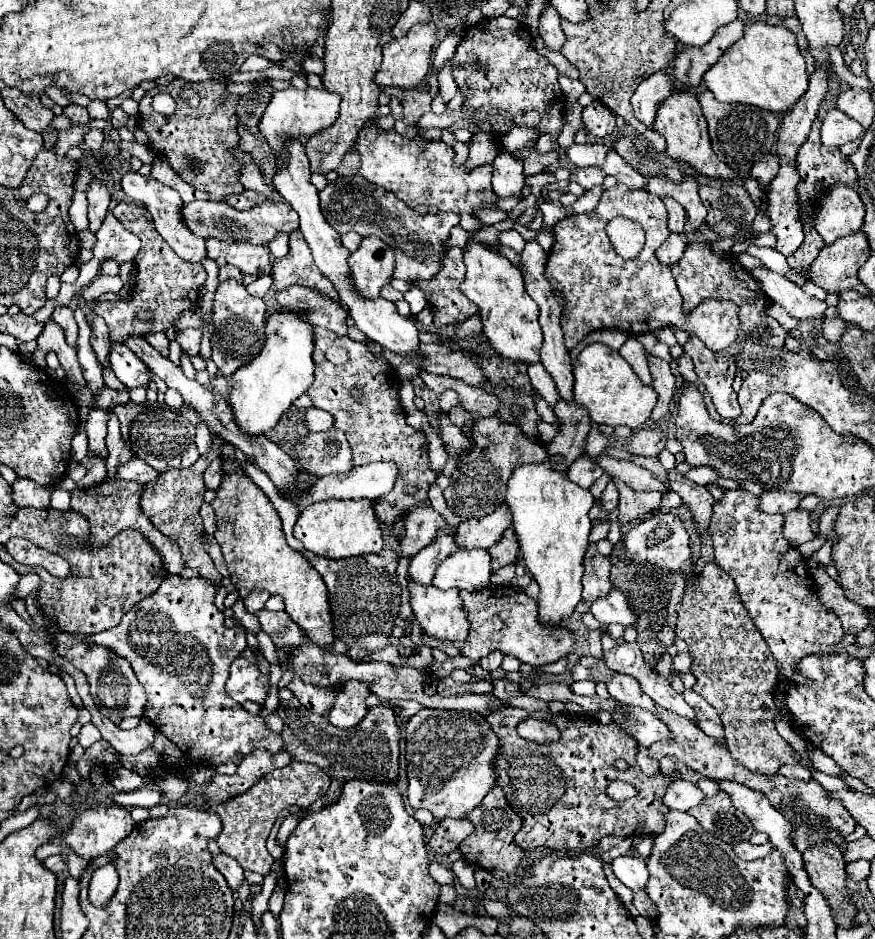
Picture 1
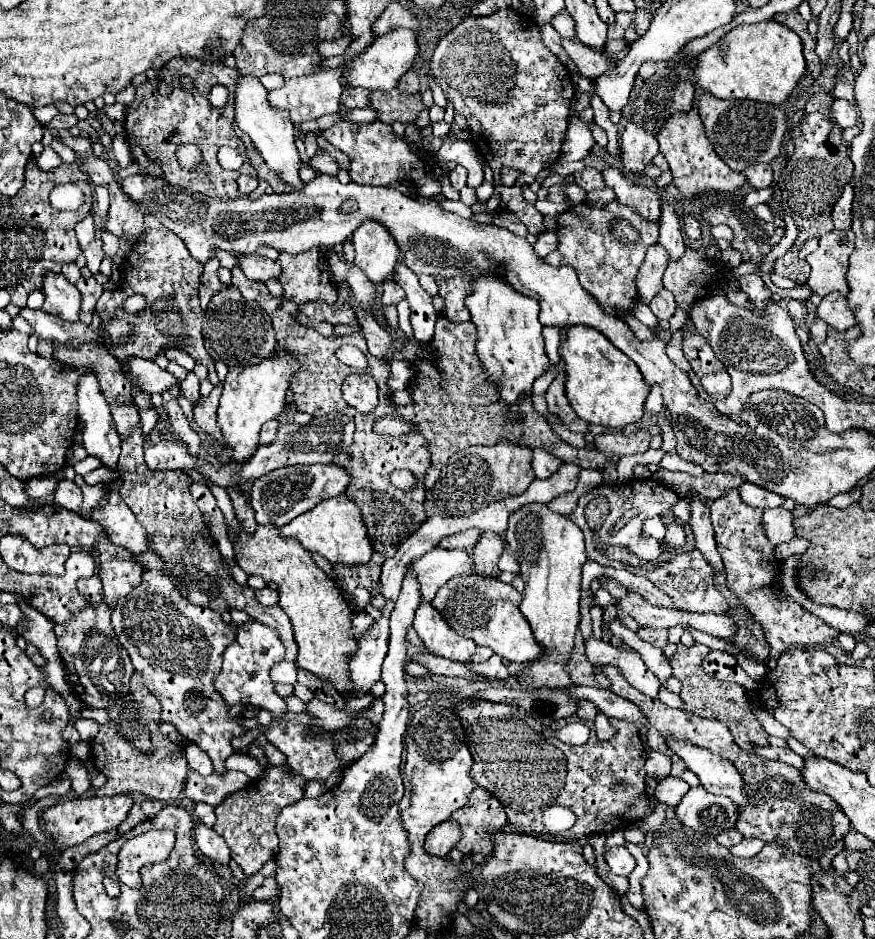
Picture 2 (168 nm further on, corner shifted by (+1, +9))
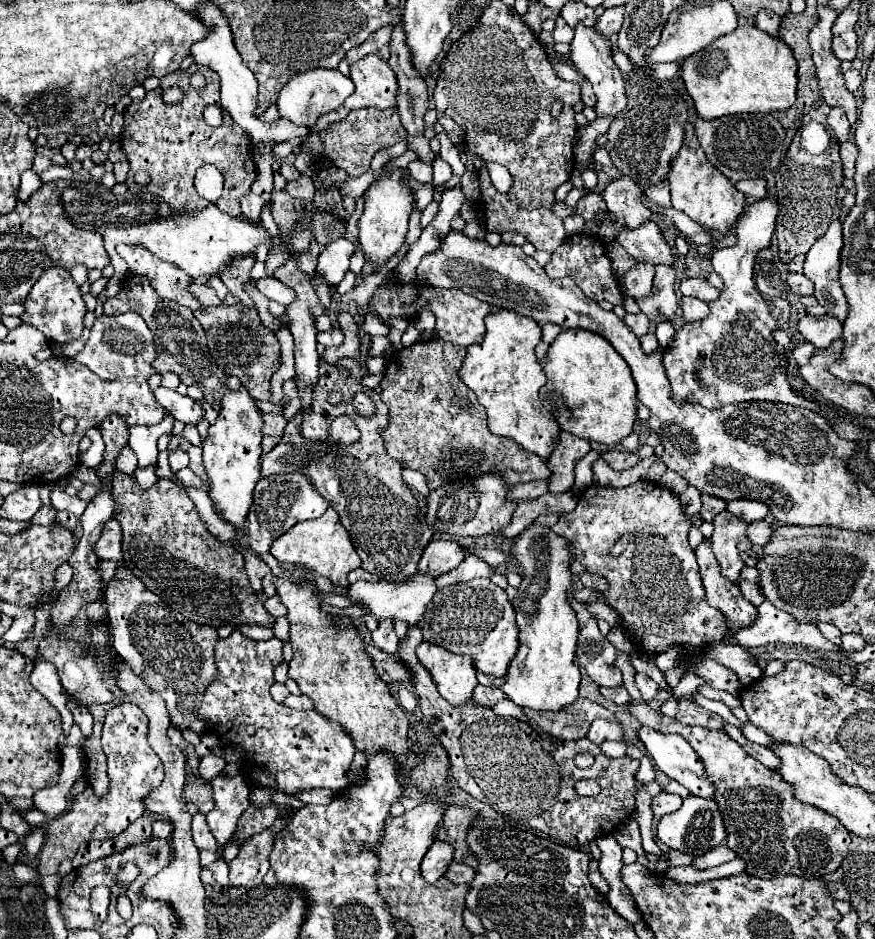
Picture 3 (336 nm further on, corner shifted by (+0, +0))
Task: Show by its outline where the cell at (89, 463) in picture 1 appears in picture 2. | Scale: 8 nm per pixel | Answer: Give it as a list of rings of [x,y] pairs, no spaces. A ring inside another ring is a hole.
[[[76,475],[74,481],[81,488],[83,493],[83,502],[78,514],[87,517],[89,516],[90,511],[92,511],[106,495],[106,489],[93,489],[90,486],[87,486],[83,477],[80,475]]]

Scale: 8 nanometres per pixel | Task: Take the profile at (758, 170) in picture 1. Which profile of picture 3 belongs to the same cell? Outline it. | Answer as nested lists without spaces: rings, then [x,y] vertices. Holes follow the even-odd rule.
[[[755,178],[755,180],[741,180],[735,184],[735,188],[739,192],[743,192],[747,198],[753,200],[761,200],[767,196],[767,182],[763,178]]]

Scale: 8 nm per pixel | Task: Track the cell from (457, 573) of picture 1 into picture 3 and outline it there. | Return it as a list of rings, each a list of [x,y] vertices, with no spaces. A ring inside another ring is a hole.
[[[415,574],[413,582],[401,582],[401,586],[393,586],[393,582],[355,582],[349,584],[347,598],[357,604],[363,614],[371,614],[377,622],[387,618],[399,618],[403,622],[419,622],[421,614],[425,614],[425,606],[431,602],[435,588],[435,578],[425,578],[425,574]]]

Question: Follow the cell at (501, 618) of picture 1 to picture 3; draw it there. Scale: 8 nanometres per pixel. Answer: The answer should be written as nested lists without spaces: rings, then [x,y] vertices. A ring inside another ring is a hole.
[[[485,578],[437,590],[433,600],[427,604],[421,630],[425,642],[437,644],[453,654],[471,656],[475,670],[495,678],[501,678],[505,674],[519,642],[515,610],[507,600],[505,590],[497,588],[495,584],[491,584],[491,580]]]

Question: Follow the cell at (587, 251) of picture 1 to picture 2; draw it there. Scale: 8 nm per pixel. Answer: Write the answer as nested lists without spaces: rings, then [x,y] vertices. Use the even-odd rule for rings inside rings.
[[[614,199],[612,203],[604,207],[596,207],[592,203],[580,203],[570,207],[568,211],[560,213],[556,219],[556,235],[558,235],[558,247],[554,253],[544,257],[548,265],[572,265],[578,273],[580,285],[602,305],[602,307],[612,307],[624,313],[630,313],[634,305],[638,303],[638,287],[636,287],[636,277],[638,277],[638,267],[644,261],[646,249],[650,245],[650,239],[658,239],[658,221],[648,221],[634,209],[618,203]],[[622,217],[628,219],[638,231],[640,231],[640,243],[626,245],[616,241],[608,229],[610,221]]]

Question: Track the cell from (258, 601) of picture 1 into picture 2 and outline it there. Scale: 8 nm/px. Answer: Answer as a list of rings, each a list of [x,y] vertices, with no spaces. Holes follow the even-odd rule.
[[[264,587],[264,589],[256,591],[256,599],[258,599],[262,605],[276,605],[276,603],[278,603],[278,593],[272,591],[270,587]]]

